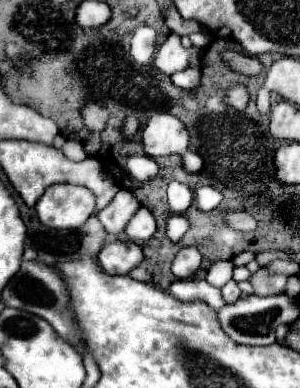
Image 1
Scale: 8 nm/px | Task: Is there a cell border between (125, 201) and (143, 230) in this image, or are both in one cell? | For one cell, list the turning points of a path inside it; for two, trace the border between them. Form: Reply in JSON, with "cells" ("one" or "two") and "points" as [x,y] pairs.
{"cells":"two","points":[[124,231],[127,222],[131,219],[131,216],[135,214],[135,212],[142,205]]}

